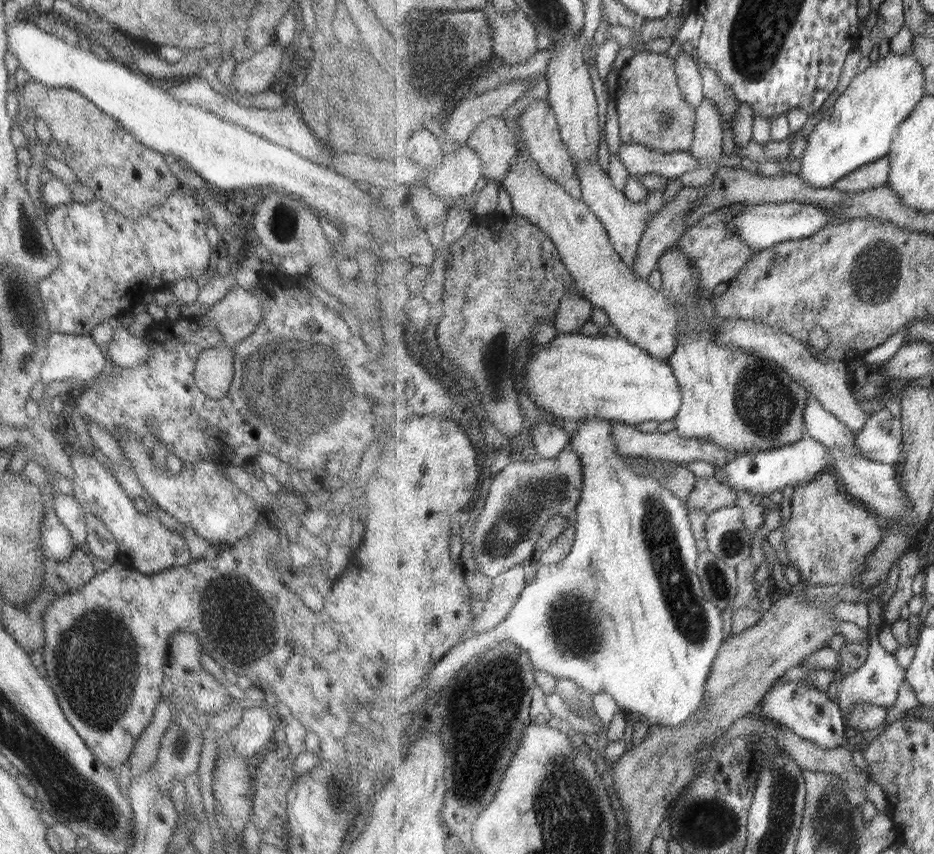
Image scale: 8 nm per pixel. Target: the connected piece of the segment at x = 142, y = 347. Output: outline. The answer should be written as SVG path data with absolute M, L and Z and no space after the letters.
M125 328L112 329L113 336L107 345L110 363L119 369L133 369L150 357L150 346L143 338L131 336Z

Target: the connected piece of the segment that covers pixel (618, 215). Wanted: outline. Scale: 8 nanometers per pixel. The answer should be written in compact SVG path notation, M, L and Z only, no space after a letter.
M597 157L577 162L576 173L582 182L583 197L581 199L592 208L592 211L605 224L604 228L608 230L612 245L621 255L621 258L630 265L635 264L643 233L648 230L648 220L666 205L665 189L650 191L646 201L633 202L624 191L617 190L614 187L609 172L606 174L603 172Z

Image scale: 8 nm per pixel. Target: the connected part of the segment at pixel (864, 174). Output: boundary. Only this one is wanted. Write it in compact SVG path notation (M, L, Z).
M887 156L867 164L856 172L851 172L844 179L838 180L834 188L844 193L858 193L874 189L888 184L889 173L891 173L891 159Z

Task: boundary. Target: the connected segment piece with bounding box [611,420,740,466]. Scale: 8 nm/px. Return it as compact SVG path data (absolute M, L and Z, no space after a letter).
M617 420L611 421L611 436L613 436L613 444L625 457L649 457L655 461L669 461L685 465L691 461L701 461L719 466L740 455L739 451L727 450L727 448L723 450L721 446L711 444L711 442L703 442L703 440L697 440L697 438L681 438L677 430L667 433L660 431L657 433L643 433L637 430L635 425Z

